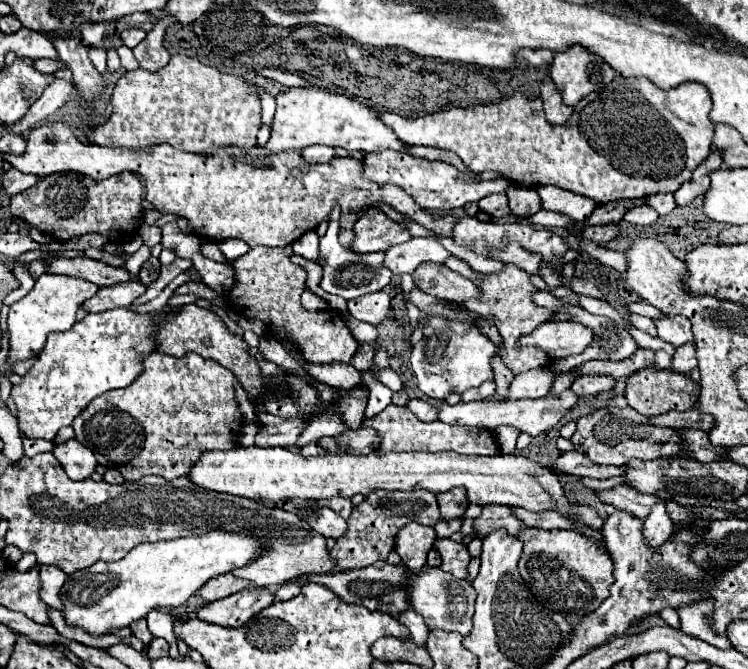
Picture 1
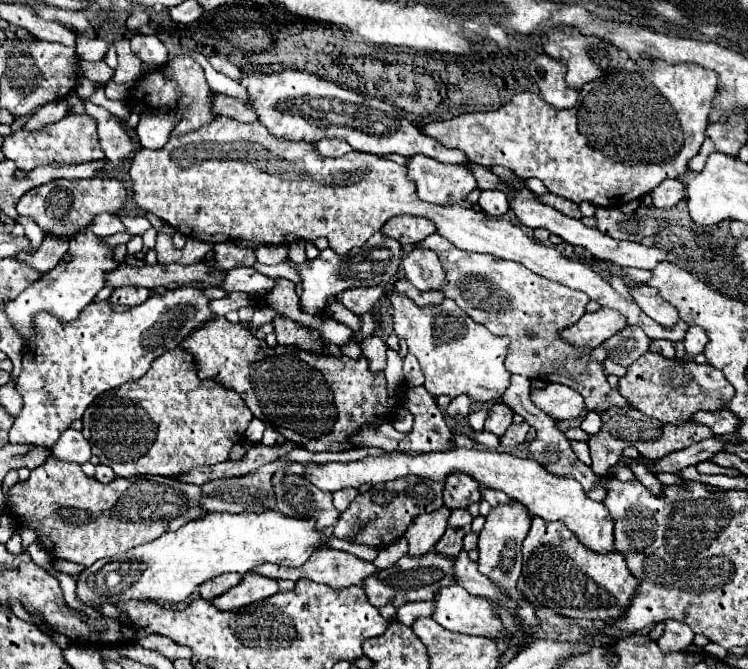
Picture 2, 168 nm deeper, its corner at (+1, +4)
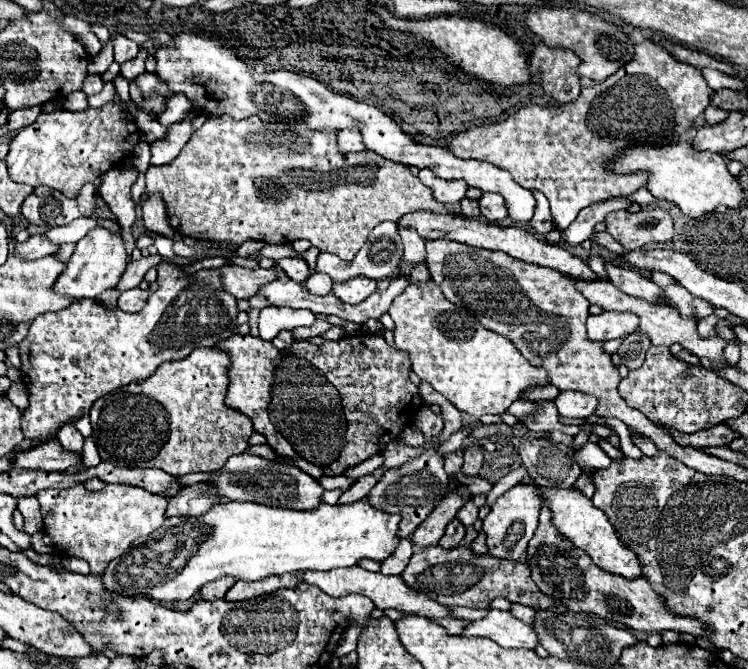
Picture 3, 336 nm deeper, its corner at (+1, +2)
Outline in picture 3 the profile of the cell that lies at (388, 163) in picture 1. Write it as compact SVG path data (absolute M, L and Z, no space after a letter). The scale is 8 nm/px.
M429 168L419 170L419 180L431 188L433 198L441 204L455 204L461 202L465 198L465 190L467 190L467 182L463 180L443 180L437 178Z

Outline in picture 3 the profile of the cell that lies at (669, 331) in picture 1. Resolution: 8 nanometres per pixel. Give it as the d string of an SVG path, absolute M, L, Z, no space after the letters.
M607 264L607 272L609 272L609 280L625 294L633 296L633 298L641 298L649 304L659 304L661 298L661 288L655 286L647 276L643 276L641 272L633 270L633 268L621 268L621 266L613 266Z

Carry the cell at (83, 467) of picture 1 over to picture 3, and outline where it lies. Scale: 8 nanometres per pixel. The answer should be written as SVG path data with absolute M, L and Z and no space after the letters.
M65 424L63 428L59 428L57 440L67 452L73 452L73 454L81 454L83 452L83 440L85 438L81 436L81 432L73 424Z

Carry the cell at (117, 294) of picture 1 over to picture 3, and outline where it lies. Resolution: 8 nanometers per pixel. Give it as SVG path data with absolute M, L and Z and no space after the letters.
M131 288L131 290L127 290L127 292L123 292L119 296L119 304L117 306L121 310L125 310L125 312L139 312L145 306L147 298L149 298L149 290Z

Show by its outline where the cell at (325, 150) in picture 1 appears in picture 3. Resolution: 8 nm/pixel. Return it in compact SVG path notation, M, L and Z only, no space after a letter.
M357 128L339 130L339 132L337 132L337 148L339 148L339 152L343 152L343 154L365 150L365 148L363 148L363 142L361 142L361 136L359 136L359 130L357 130Z

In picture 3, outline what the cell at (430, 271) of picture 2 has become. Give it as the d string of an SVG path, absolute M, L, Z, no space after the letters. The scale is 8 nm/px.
M413 228L399 230L399 234L401 234L401 240L403 240L403 250L405 250L403 258L405 258L405 262L409 262L411 266L423 264L427 260L425 240Z

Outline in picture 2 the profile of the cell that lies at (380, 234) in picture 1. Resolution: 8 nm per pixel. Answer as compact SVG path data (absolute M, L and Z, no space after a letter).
M395 216L385 222L383 232L391 238L397 238L401 244L417 244L429 234L435 234L435 224L429 218L419 218L419 216Z

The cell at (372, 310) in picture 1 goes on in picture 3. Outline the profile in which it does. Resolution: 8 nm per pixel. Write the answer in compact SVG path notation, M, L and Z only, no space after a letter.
M357 276L355 280L349 280L347 284L335 284L333 286L333 294L345 304L361 304L375 290L377 290L377 282L367 280L365 276Z

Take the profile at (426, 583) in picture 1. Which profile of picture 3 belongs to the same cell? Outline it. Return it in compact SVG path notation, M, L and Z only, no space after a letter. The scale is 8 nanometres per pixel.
M489 610L489 614L483 620L469 622L463 628L461 636L485 636L495 640L503 648L533 650L537 646L537 636L533 628L515 618L511 612L503 610Z

